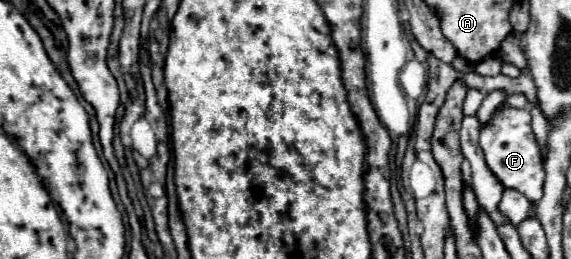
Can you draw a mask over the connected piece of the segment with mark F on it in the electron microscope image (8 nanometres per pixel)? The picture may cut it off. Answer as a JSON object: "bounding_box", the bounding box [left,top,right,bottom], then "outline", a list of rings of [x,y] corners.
{"bounding_box":[481,107,543,203],"outline":[[[503,107],[493,111],[491,121],[481,127],[481,149],[485,153],[485,163],[493,175],[501,181],[505,189],[515,189],[523,193],[531,203],[541,201],[543,197],[543,153],[531,129],[531,113],[527,109]]]}

